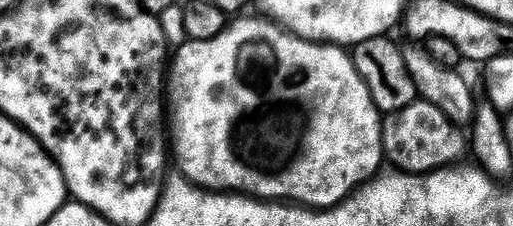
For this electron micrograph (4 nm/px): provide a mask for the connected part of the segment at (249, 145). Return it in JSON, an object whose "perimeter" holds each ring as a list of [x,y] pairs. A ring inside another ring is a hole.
{"perimeter":[[[266,18],[239,19],[232,22],[213,41],[188,41],[174,52],[173,62],[169,67],[169,82],[165,87],[165,95],[169,100],[169,107],[175,110],[175,135],[173,131],[173,159],[179,162],[182,178],[188,179],[200,189],[210,189],[215,193],[244,193],[255,196],[257,193],[269,193],[269,201],[290,201],[295,205],[306,205],[311,209],[330,209],[338,207],[348,195],[352,194],[360,185],[376,178],[384,166],[383,154],[383,120],[384,116],[377,109],[365,81],[355,68],[354,58],[347,55],[342,46],[328,45],[325,43],[312,43],[310,39],[300,39],[289,31],[284,31],[277,23],[272,23]],[[237,107],[241,113],[237,115]],[[231,139],[235,141],[235,149],[245,159],[245,167],[237,165],[237,159],[231,161]],[[261,165],[261,175],[253,175]]]}

